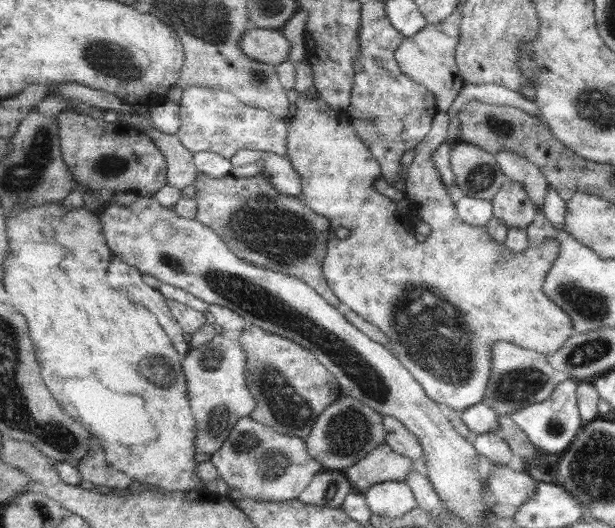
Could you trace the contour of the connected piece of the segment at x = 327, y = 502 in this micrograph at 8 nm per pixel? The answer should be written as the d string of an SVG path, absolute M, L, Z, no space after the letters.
M322 470L315 474L297 499L309 505L340 508L347 494L353 490L352 484L342 471Z

